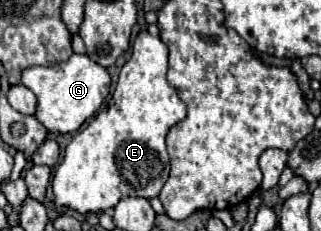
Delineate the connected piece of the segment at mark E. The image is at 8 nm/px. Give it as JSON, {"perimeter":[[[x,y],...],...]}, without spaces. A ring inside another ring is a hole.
{"perimeter":[[[148,31],[138,33],[132,43],[132,57],[122,67],[116,91],[106,109],[96,113],[66,147],[64,159],[52,179],[54,203],[58,207],[70,207],[88,215],[116,207],[120,197],[158,197],[170,173],[164,137],[172,125],[186,117],[186,105],[168,83],[166,71],[168,47]],[[124,175],[130,175],[130,183]]]}

